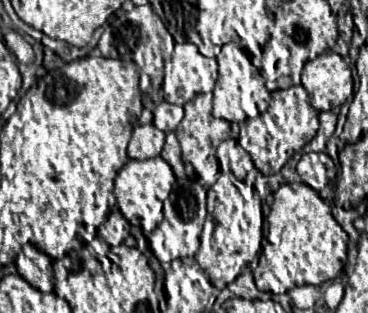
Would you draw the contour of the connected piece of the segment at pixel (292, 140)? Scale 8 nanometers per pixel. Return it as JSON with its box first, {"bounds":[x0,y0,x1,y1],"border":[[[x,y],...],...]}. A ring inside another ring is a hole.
{"bounds":[267,85,319,153],"border":[[[301,85],[273,91],[271,97],[267,111],[277,127],[285,131],[287,149],[297,153],[315,137],[319,129],[319,111],[311,107],[309,95]]]}

